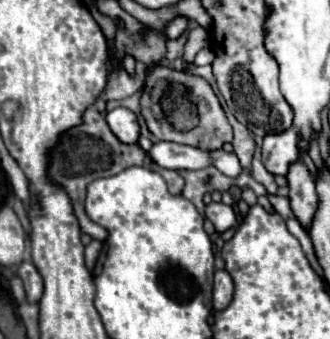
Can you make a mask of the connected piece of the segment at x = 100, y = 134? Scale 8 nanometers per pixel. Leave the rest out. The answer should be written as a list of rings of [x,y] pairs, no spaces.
[[[88,107],[82,115],[82,123],[64,131],[60,137],[58,137],[58,143],[54,145],[54,149],[50,151],[50,163],[48,163],[48,181],[52,185],[58,185],[62,187],[70,201],[72,201],[72,207],[74,207],[74,215],[80,223],[80,229],[82,233],[90,235],[92,239],[98,239],[98,241],[104,241],[106,239],[106,229],[100,227],[98,223],[90,221],[84,213],[84,197],[86,197],[86,185],[90,181],[94,181],[96,177],[110,177],[110,175],[116,175],[120,171],[124,171],[126,167],[134,167],[134,165],[144,165],[146,161],[146,167],[150,167],[152,171],[160,173],[166,183],[168,183],[168,191],[172,195],[180,195],[182,193],[182,177],[178,175],[178,171],[170,171],[170,169],[162,169],[158,167],[156,163],[152,163],[148,159],[148,155],[144,157],[146,153],[138,147],[138,145],[124,145],[120,143],[114,133],[110,131],[110,127],[106,125],[104,121],[104,115],[100,111],[96,111],[94,107]]]

